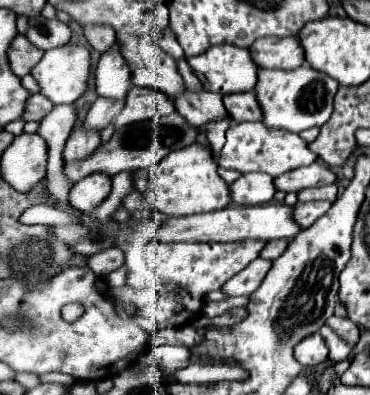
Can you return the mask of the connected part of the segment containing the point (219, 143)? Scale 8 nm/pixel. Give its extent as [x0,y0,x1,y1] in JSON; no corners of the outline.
[203,117,233,157]

